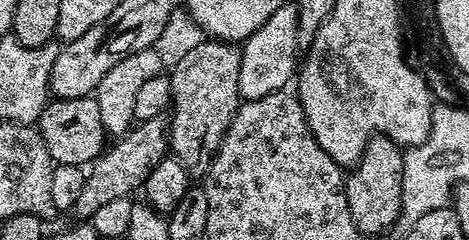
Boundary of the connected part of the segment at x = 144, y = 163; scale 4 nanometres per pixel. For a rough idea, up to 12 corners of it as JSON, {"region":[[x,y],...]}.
{"region":[[140,120],[90,165],[73,209],[138,193],[169,154],[168,121]]}

